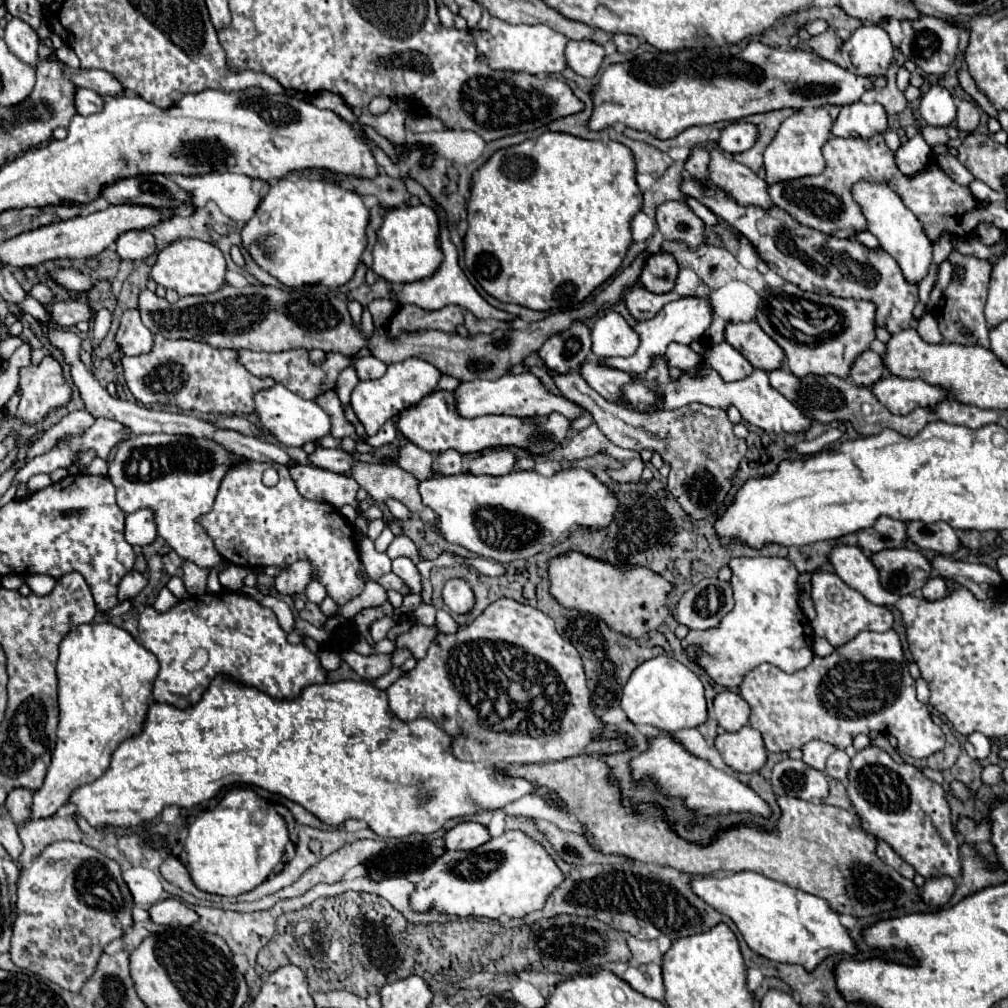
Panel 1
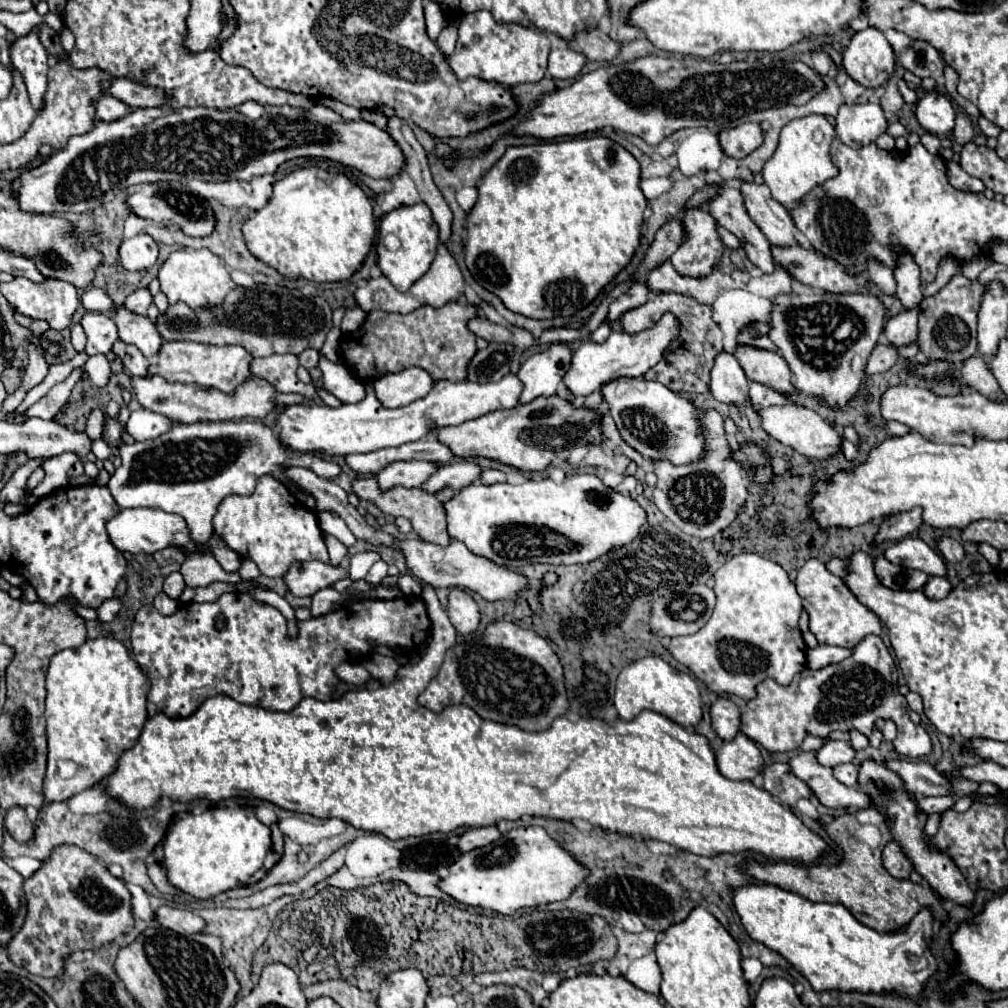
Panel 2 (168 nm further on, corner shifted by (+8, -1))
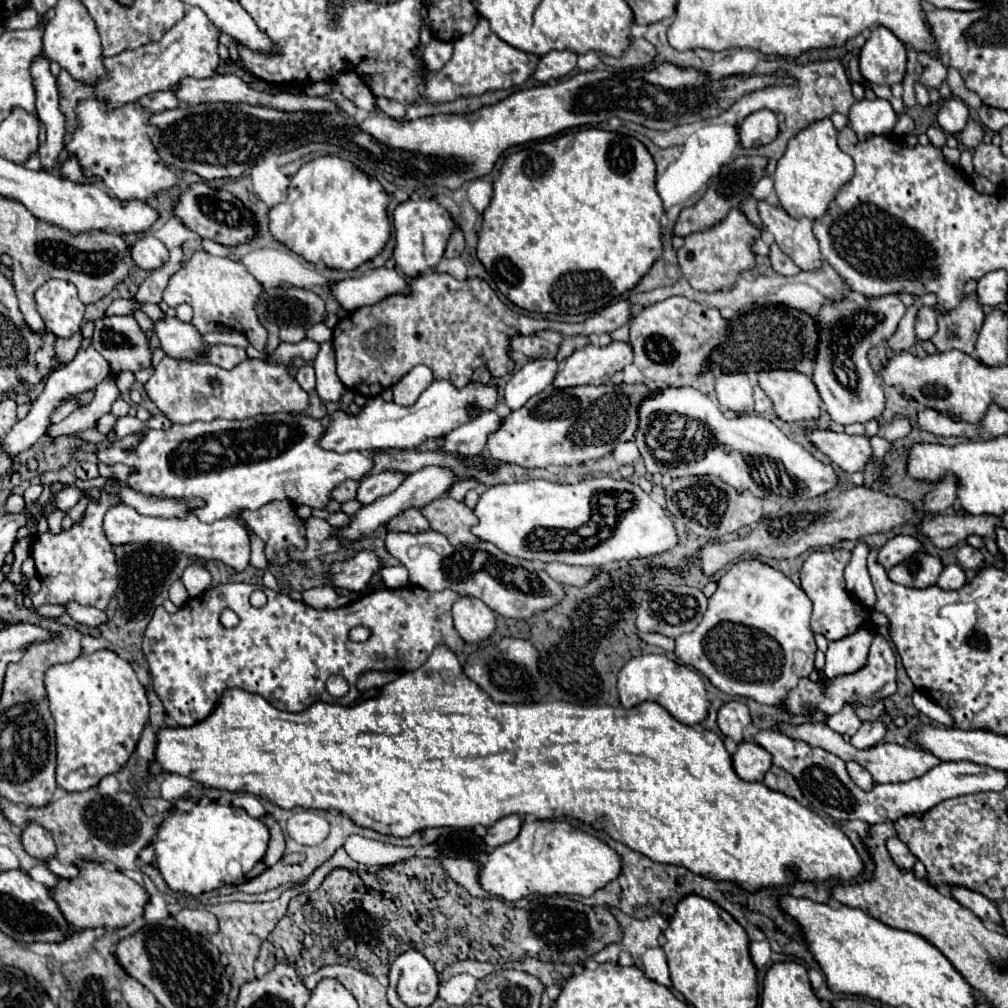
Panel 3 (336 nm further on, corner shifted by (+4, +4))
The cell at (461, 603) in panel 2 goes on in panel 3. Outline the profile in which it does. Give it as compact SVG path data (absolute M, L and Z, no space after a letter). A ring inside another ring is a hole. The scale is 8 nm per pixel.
M460 598L452 606L452 618L456 632L468 644L488 640L496 630L494 612L478 598Z

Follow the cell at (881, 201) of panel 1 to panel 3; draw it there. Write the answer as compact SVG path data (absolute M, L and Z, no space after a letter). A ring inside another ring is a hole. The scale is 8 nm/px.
M928 306L920 308L920 312L916 316L916 338L918 338L918 342L930 340L936 332L938 332L938 322L936 322L934 310Z

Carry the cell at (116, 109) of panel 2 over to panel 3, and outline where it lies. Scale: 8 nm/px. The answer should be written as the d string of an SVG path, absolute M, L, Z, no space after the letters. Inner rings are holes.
M172 92L148 94L146 98L140 98L138 102L142 102L142 106L150 106L150 110L154 110L154 112L164 112L164 110L172 110L172 108L180 106L178 98Z

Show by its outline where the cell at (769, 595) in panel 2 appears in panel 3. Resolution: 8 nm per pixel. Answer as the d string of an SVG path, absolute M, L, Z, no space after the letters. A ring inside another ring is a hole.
M742 560L738 562L736 566L732 566L718 582L718 590L712 594L712 598L708 600L708 610L702 618L702 622L688 634L682 634L676 638L676 650L674 654L690 668L702 672L718 690L726 692L726 694L732 694L732 696L746 696L746 698L752 698L756 700L758 704L776 704L780 706L784 700L786 700L786 694L798 684L800 678L806 678L812 670L814 670L814 654L816 654L816 642L814 642L814 634L810 630L810 614L812 614L812 602L810 598L806 598L804 590L800 586L796 586L788 576L784 576L782 572L758 562L758 560Z

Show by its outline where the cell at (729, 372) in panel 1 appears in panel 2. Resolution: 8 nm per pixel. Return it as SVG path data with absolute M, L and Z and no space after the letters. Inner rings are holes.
M722 351L714 359L712 377L710 377L710 391L722 403L746 405L748 399L748 377L744 375L742 367L738 365L736 357Z

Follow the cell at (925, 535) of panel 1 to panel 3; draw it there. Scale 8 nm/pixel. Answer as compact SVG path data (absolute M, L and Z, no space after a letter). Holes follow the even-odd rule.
M964 544L964 546L958 550L956 558L958 558L958 562L960 562L962 568L970 568L970 570L980 570L982 564L984 564L982 552L976 550L976 548L972 548L972 546L968 546L968 544Z

